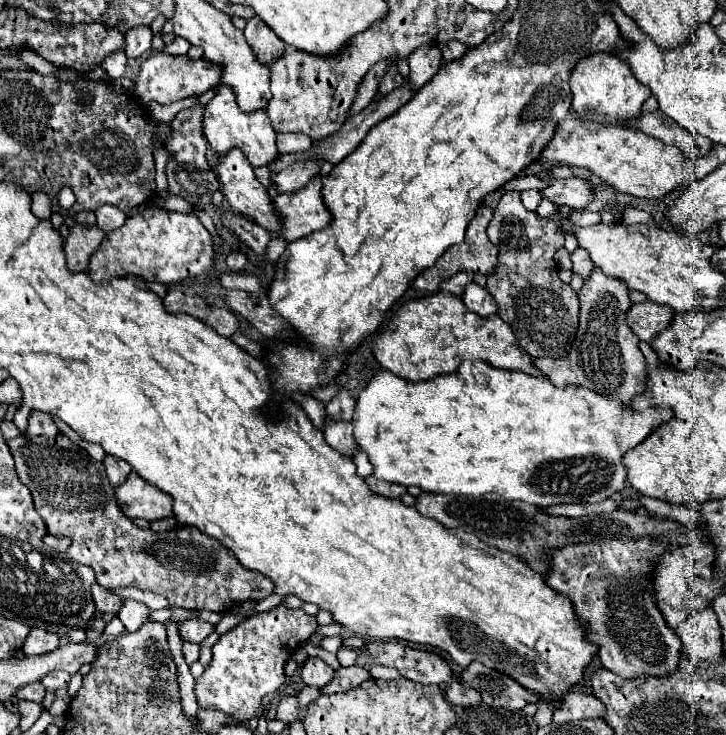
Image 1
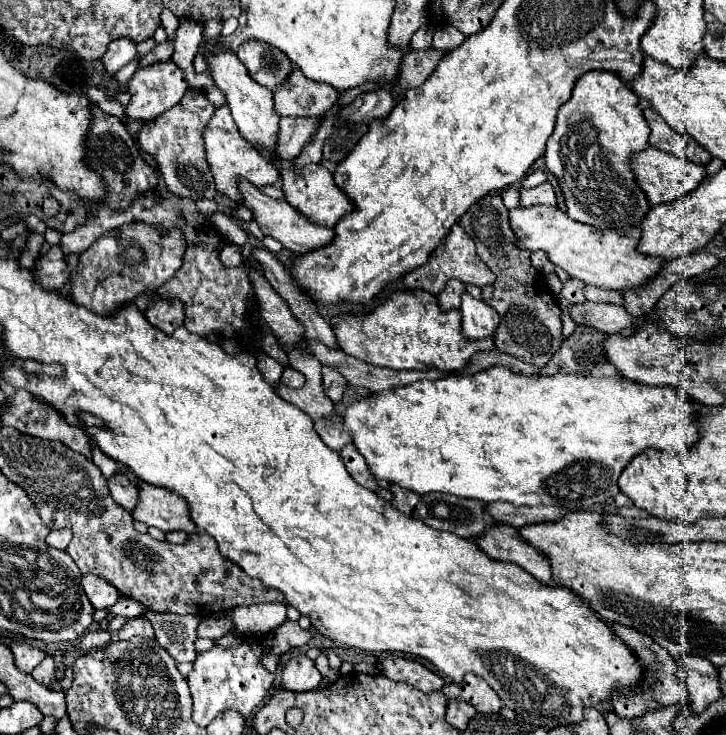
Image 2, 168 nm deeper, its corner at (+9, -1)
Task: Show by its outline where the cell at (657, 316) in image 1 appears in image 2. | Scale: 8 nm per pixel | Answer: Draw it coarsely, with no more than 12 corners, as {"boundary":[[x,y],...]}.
{"boundary":[[591,303],[571,307],[575,323],[621,333],[637,319],[623,305]]}

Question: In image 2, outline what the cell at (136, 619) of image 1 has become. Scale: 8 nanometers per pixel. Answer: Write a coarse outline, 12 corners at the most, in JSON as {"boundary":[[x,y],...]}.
{"boundary":[[143,615],[127,619],[119,629],[119,639],[135,635],[149,639],[153,627]]}

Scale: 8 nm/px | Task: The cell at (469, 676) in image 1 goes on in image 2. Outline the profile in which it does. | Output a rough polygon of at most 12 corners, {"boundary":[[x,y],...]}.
{"boundary":[[477,675],[447,683],[449,699],[473,703],[479,713],[499,713],[501,697]]}

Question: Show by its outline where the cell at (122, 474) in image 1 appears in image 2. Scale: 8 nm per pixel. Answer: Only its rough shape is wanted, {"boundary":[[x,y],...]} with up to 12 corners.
{"boundary":[[125,473],[107,479],[113,499],[131,511],[137,489]]}

